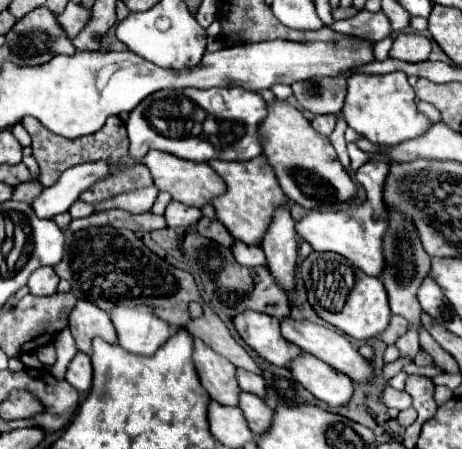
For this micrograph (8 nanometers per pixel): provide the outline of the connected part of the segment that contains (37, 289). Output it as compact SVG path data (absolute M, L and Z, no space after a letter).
M40 267L36 269L28 279L28 289L36 297L48 297L56 293L60 277L54 273L52 267Z

